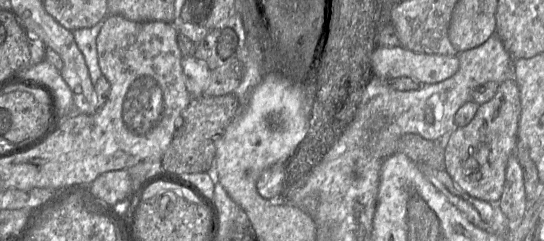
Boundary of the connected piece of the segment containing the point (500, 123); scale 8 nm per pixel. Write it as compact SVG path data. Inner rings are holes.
M514 78L499 84L495 96L479 105L474 118L463 127L453 130L445 147L445 170L458 188L476 199L497 204L501 198L506 176L508 159L516 154L518 141L518 123L521 112L519 88Z

